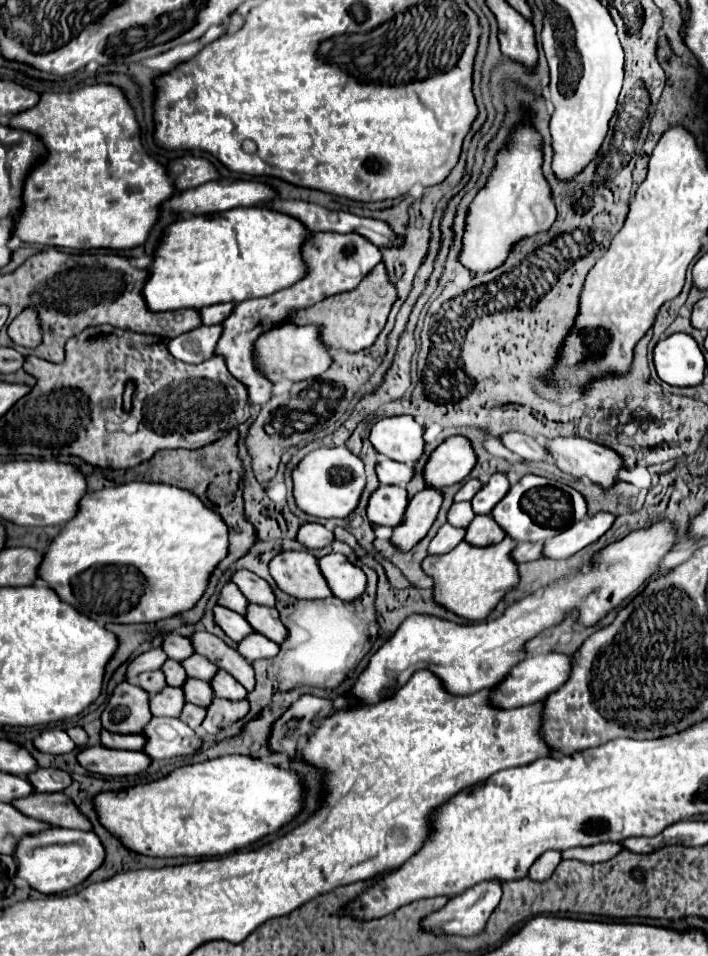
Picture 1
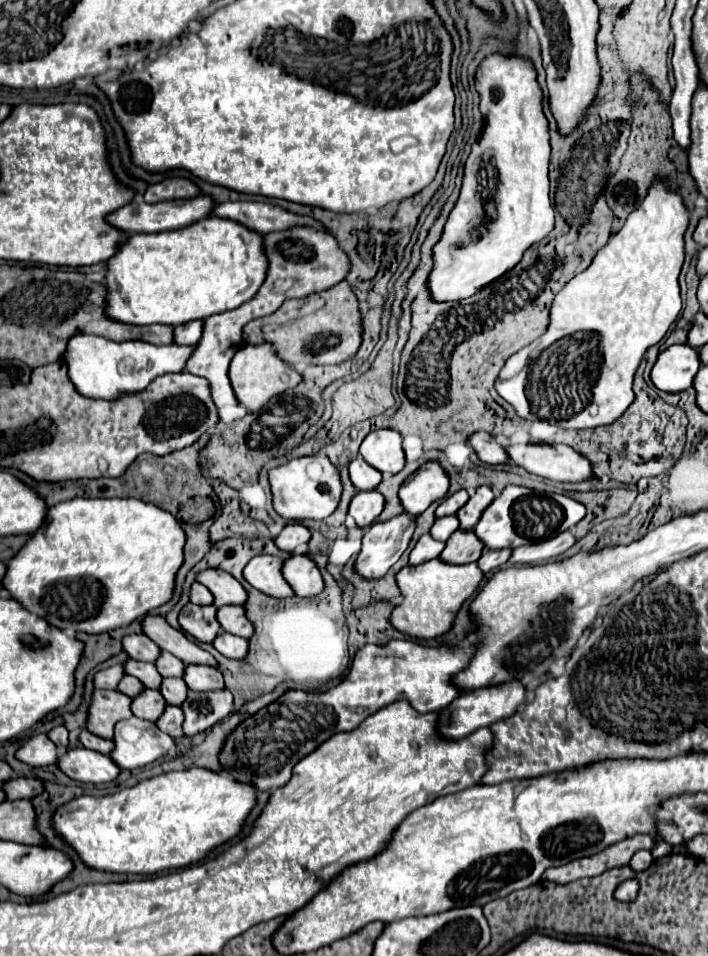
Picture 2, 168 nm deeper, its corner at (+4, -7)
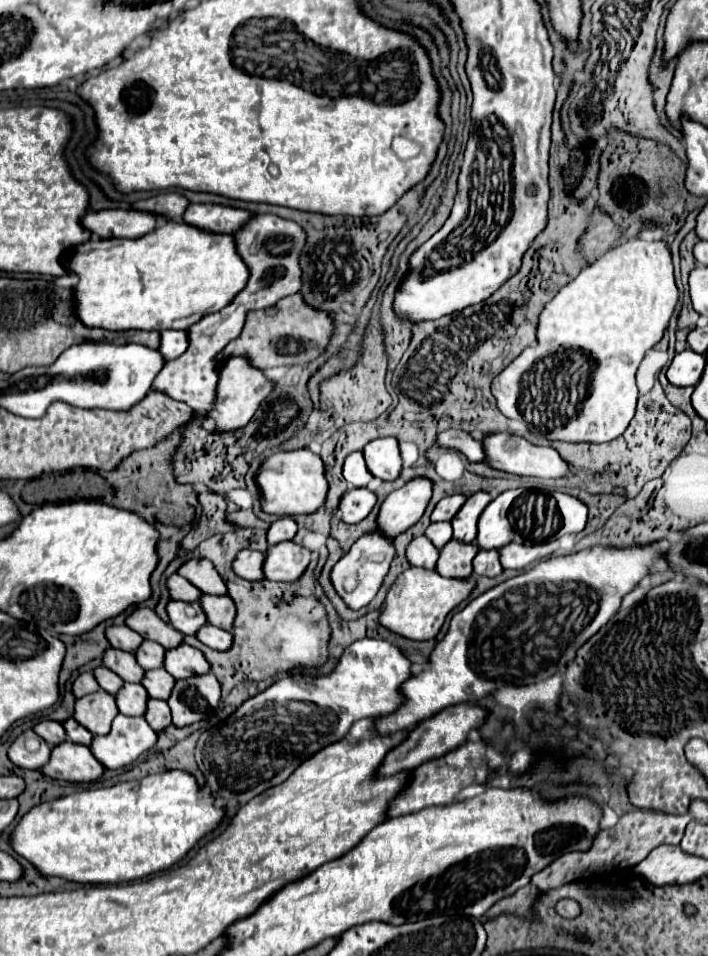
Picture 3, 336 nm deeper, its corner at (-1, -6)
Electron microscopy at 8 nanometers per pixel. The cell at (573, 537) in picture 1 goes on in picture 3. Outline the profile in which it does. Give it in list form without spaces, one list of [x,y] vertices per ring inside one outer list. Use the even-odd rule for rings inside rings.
[[[550,540],[550,542],[540,542],[540,544],[516,544],[510,542],[506,546],[502,546],[500,552],[500,564],[504,570],[522,570],[542,558],[552,556],[558,550],[558,542]]]

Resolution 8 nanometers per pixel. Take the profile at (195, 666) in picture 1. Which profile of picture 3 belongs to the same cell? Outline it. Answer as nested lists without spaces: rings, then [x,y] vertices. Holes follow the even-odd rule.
[[[144,640],[134,656],[136,656],[136,662],[144,668],[144,670],[150,670],[150,668],[162,668],[162,652],[164,648],[158,646],[158,642],[152,642],[152,640]]]

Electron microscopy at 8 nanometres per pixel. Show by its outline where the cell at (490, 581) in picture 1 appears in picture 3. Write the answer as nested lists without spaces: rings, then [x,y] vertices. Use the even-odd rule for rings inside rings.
[[[408,568],[388,590],[384,610],[380,614],[380,624],[408,640],[432,640],[440,632],[448,612],[454,610],[454,606],[458,606],[462,600],[466,600],[472,588],[474,582],[442,578],[436,570]]]

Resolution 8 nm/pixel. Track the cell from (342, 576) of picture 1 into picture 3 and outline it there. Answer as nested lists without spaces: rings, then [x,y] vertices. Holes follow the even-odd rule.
[[[278,542],[264,552],[264,578],[276,582],[294,582],[310,562],[310,552],[294,542]]]

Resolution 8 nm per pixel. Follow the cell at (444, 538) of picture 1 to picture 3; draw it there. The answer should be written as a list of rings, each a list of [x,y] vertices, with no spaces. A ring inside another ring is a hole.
[[[418,536],[408,544],[406,558],[408,558],[410,566],[432,570],[438,560],[438,550],[434,548],[434,544],[426,536]]]

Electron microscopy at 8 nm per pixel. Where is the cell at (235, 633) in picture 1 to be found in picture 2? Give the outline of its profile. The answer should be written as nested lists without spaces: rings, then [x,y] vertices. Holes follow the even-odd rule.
[[[189,603],[183,607],[183,611],[179,615],[179,623],[187,633],[191,633],[195,639],[205,641],[205,643],[213,643],[217,639],[217,635],[221,633],[215,605],[199,607],[199,605]]]

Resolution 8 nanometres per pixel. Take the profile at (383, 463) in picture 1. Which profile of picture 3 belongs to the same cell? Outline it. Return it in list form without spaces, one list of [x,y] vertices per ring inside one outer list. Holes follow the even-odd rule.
[[[352,452],[352,454],[344,460],[342,476],[344,476],[344,480],[346,480],[350,486],[356,486],[356,488],[358,488],[358,486],[368,486],[368,482],[374,478],[374,476],[370,476],[370,472],[366,470],[362,452]]]

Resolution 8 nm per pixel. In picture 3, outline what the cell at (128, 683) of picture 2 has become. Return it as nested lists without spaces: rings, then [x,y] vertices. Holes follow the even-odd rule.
[[[98,666],[98,668],[90,670],[90,672],[94,674],[98,686],[100,686],[104,692],[108,692],[108,694],[116,694],[116,692],[120,690],[120,686],[124,684],[122,678],[118,678],[118,674],[114,674],[112,670],[106,670],[104,666]]]

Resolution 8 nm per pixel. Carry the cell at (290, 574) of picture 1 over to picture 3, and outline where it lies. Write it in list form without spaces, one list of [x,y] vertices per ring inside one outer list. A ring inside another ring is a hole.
[[[240,550],[232,562],[232,570],[250,582],[262,580],[262,552],[256,550]]]

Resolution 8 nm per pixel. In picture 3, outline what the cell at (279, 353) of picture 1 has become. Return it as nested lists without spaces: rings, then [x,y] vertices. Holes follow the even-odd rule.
[[[246,358],[226,360],[220,366],[220,380],[216,386],[214,406],[206,414],[206,418],[214,420],[214,432],[222,434],[222,432],[230,432],[230,430],[238,430],[238,428],[246,426],[250,422],[250,418],[254,416],[254,412],[258,410],[260,402],[266,398],[266,394],[270,394],[272,388],[274,388],[274,384],[266,380],[262,370],[254,370],[250,366],[250,362],[246,362]]]

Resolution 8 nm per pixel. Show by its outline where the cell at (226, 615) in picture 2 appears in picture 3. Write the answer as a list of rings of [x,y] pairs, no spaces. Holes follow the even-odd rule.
[[[202,594],[200,606],[206,614],[206,620],[212,622],[214,626],[222,630],[230,630],[236,614],[236,606],[230,596],[212,596],[212,594]]]

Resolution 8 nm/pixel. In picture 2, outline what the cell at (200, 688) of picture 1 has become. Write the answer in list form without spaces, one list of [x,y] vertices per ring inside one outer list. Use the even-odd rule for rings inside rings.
[[[163,679],[161,693],[167,705],[181,705],[187,699],[187,685],[183,679]]]

